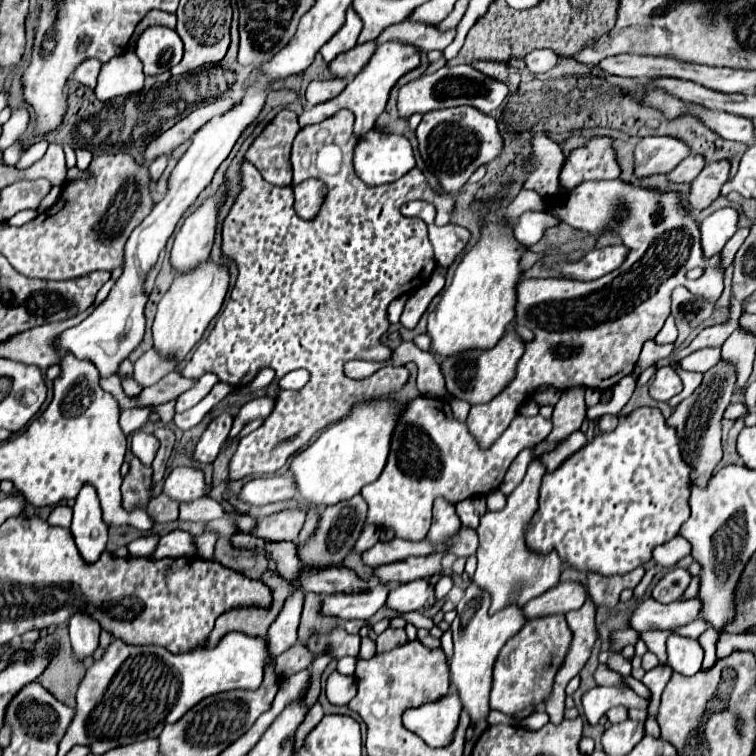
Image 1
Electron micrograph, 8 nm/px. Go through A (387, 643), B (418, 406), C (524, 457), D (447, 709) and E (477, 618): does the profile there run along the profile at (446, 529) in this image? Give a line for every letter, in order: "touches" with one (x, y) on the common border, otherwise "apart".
A: apart
B: touches (432, 511)
C: apart
D: apart
E: apart

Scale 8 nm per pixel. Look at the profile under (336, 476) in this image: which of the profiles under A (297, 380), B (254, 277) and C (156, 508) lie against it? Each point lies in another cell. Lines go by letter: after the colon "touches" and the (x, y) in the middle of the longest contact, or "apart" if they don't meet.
A: apart
B: touches (351, 408)
C: apart

